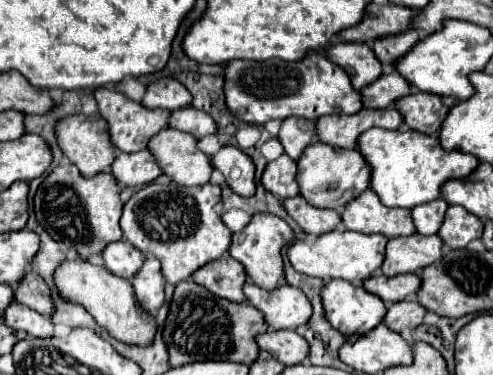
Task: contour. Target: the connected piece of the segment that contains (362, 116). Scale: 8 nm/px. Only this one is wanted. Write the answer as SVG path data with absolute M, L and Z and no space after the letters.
M389 105L385 109L361 109L355 115L323 115L317 119L317 139L331 147L355 149L357 137L371 127L397 129L401 125L401 113Z

